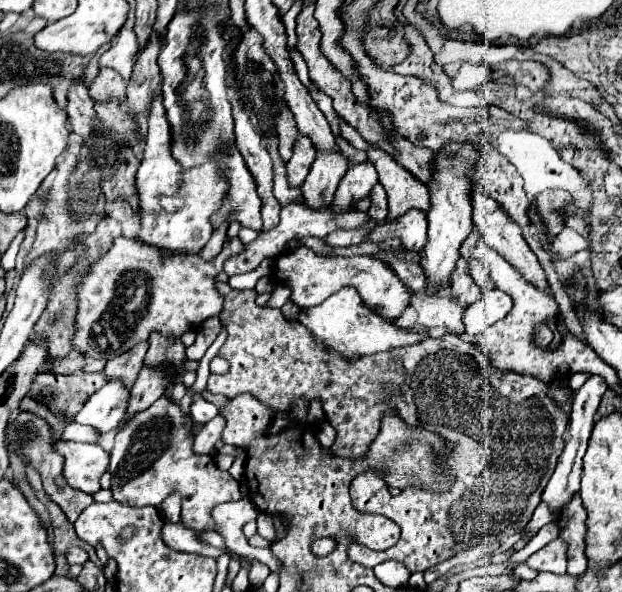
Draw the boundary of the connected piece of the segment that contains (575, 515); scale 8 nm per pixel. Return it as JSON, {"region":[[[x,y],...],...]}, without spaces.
{"region":[[[575,494],[571,498],[569,506],[563,508],[559,526],[561,532],[559,536],[569,544],[569,562],[567,562],[567,574],[579,576],[587,568],[587,556],[585,556],[585,536],[587,536],[587,516],[585,516],[585,506]]]}

